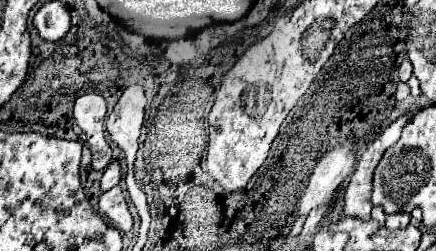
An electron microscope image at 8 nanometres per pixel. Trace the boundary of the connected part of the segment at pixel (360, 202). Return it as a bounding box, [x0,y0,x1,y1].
[343,114,411,220]

